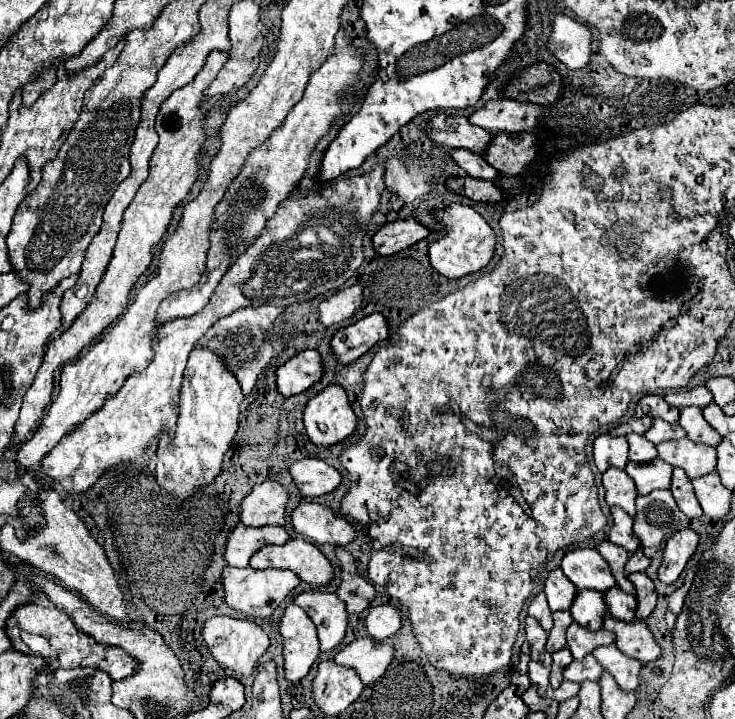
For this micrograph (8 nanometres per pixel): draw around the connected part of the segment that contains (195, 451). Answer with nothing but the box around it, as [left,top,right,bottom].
[156,347,244,497]

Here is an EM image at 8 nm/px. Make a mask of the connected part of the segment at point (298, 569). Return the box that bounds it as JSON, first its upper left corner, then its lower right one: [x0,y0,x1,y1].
[250,539,334,585]

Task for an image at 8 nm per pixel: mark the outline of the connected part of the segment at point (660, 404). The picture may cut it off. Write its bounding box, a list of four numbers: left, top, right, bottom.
[636,395,678,423]

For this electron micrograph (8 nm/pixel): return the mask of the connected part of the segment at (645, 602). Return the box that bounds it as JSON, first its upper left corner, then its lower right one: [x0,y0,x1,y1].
[630,573,658,619]

